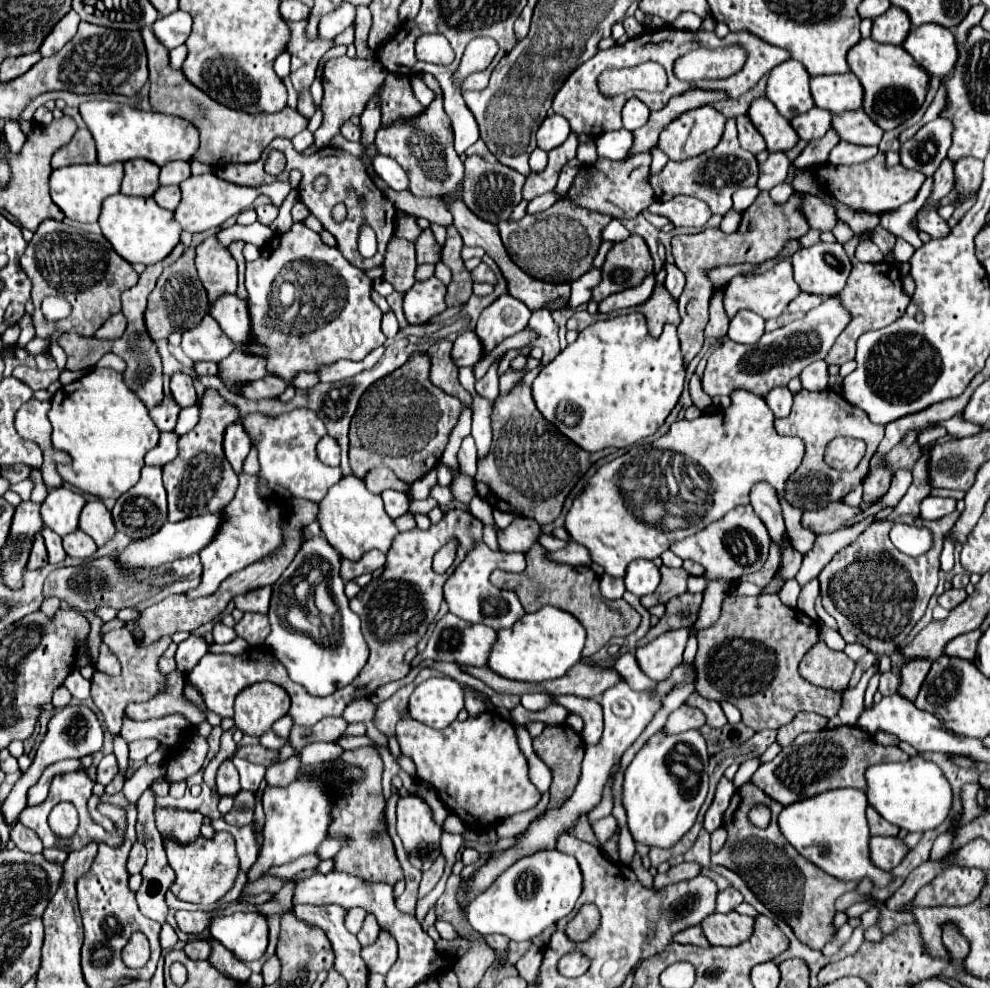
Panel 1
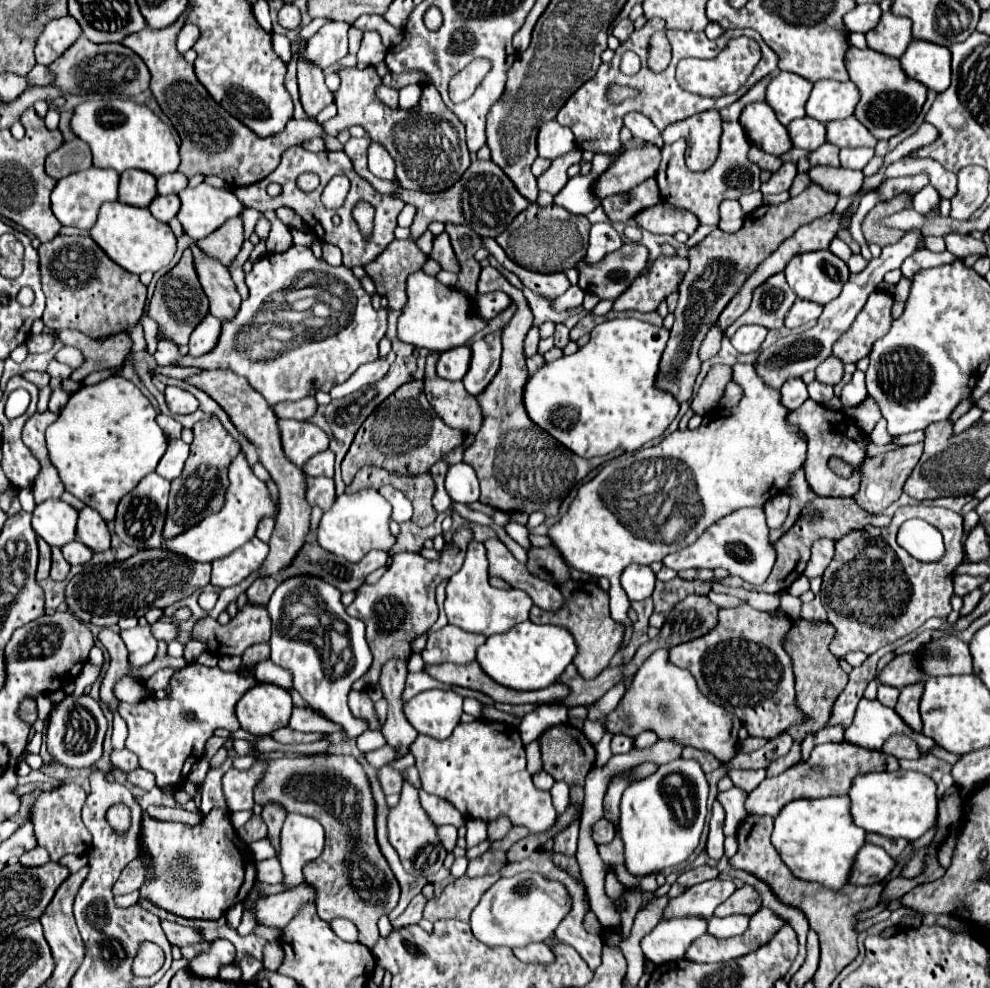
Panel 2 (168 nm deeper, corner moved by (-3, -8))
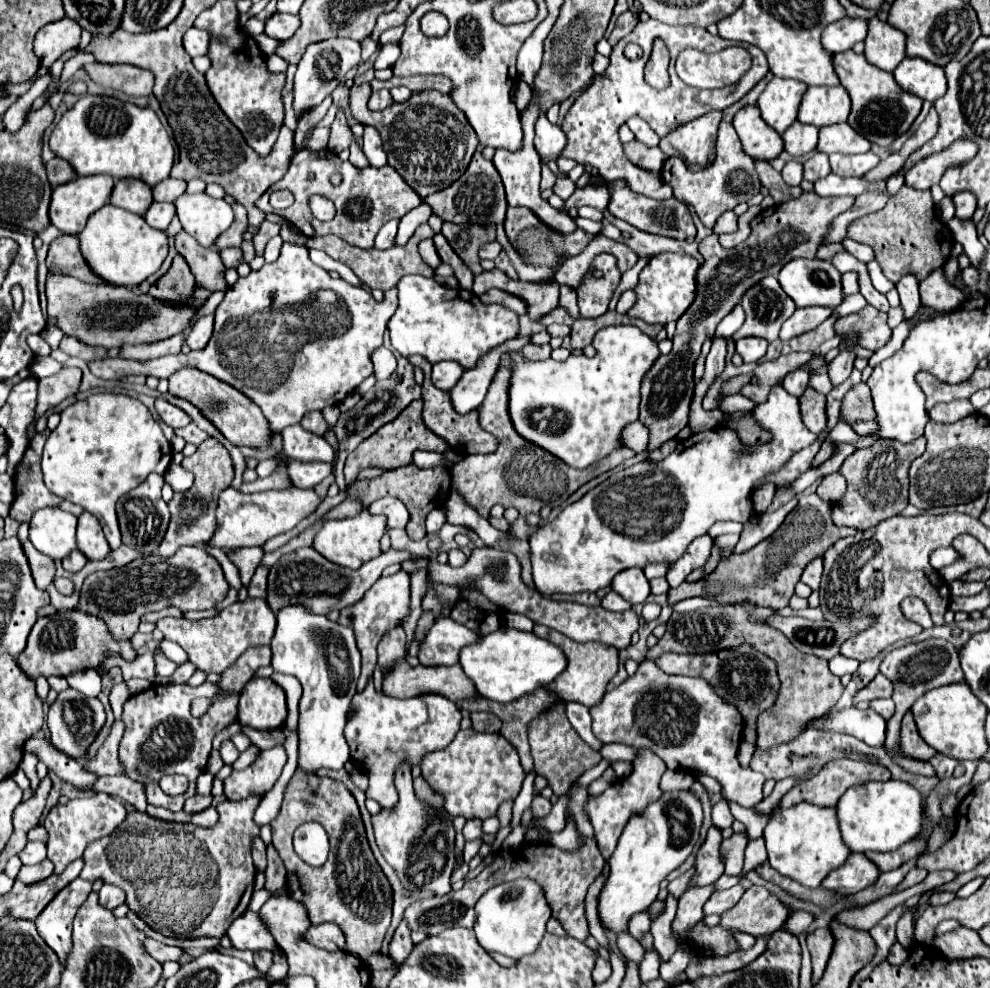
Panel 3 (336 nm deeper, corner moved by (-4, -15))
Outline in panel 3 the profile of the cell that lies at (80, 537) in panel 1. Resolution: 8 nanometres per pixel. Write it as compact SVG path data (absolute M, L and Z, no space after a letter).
M74 550L74 552L70 552L70 554L62 560L62 566L64 566L64 570L68 570L68 572L78 572L78 570L84 568L86 562L88 562L88 558L86 558L80 550Z

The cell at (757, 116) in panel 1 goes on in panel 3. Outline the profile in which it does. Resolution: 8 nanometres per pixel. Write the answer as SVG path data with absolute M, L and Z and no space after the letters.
M744 106L738 110L732 126L740 136L742 150L754 160L772 160L784 150L780 134L762 120L758 106Z

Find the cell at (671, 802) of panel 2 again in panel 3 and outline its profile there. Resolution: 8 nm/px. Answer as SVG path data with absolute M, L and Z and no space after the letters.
M666 792L658 802L652 802L644 814L632 816L608 860L610 876L598 896L598 920L606 930L616 936L628 932L628 920L650 908L658 896L660 882L692 852L700 826L702 806L692 792Z

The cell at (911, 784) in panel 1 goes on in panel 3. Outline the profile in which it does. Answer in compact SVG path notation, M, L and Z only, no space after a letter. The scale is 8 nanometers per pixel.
M868 782L862 786L852 786L844 792L840 802L836 804L840 834L844 844L848 844L850 852L892 852L900 848L904 842L912 840L922 828L922 794L902 782Z

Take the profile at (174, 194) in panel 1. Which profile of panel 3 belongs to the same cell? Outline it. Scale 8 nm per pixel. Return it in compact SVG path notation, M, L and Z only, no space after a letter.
M154 202L154 204L146 210L144 220L146 220L152 228L156 228L156 230L166 230L166 228L168 228L168 224L170 224L170 220L174 218L174 214L176 214L174 204Z

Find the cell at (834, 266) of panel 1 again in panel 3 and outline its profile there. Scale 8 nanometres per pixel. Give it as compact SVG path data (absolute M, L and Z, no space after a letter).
M790 260L778 274L782 290L798 308L830 306L836 308L844 294L840 272L826 260Z

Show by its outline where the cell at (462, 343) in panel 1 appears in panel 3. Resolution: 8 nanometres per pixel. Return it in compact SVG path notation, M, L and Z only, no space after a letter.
M438 362L432 366L432 384L440 390L450 390L460 380L462 368L456 362Z

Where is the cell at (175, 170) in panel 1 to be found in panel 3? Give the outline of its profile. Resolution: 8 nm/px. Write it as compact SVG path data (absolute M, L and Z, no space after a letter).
M176 178L162 180L160 184L156 184L156 188L152 188L156 202L174 202L180 194L184 194L184 190L186 190L186 182Z

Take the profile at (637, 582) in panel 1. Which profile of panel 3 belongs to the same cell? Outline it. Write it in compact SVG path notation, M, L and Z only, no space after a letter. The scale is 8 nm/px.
M628 568L622 570L614 576L610 588L614 592L618 592L624 600L628 600L630 604L640 604L648 598L650 594L650 586L648 580L644 576L644 572L640 568Z

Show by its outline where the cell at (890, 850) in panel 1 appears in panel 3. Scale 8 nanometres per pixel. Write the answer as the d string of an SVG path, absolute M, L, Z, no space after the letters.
M850 854L840 868L832 870L822 880L822 886L836 894L850 896L874 884L878 876L880 876L880 870L876 868L876 864L866 860L864 854Z

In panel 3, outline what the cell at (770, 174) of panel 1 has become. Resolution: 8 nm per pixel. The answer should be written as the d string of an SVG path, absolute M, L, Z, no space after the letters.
M788 162L784 168L782 168L782 178L788 186L798 186L802 182L802 164L800 162Z

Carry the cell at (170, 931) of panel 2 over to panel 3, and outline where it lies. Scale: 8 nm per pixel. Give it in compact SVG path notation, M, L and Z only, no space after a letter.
M150 938L144 940L144 950L146 950L154 960L158 960L160 964L164 964L166 960L174 960L174 962L178 962L180 956L182 956L182 950L180 950L180 948L166 946L166 944L154 942L154 940L150 940Z

